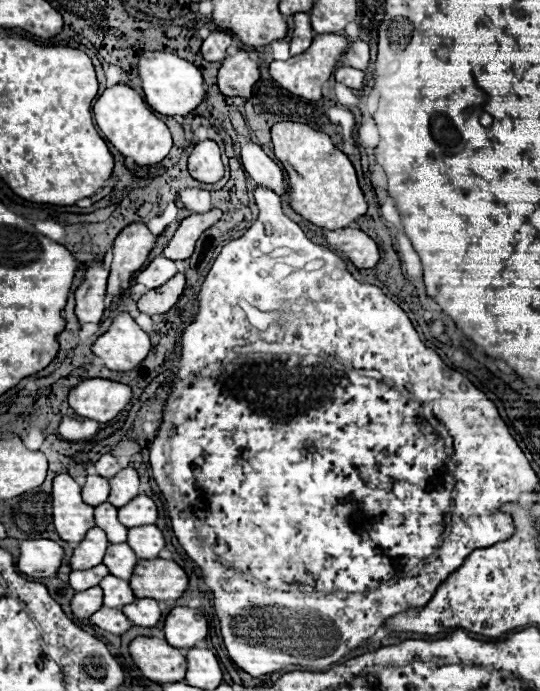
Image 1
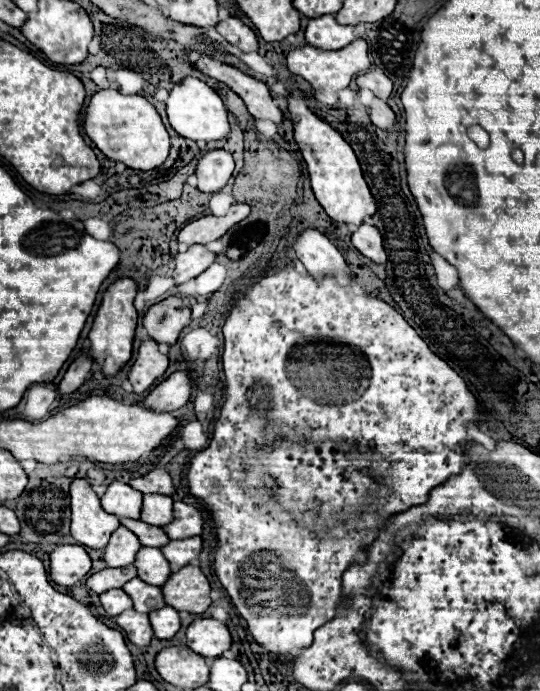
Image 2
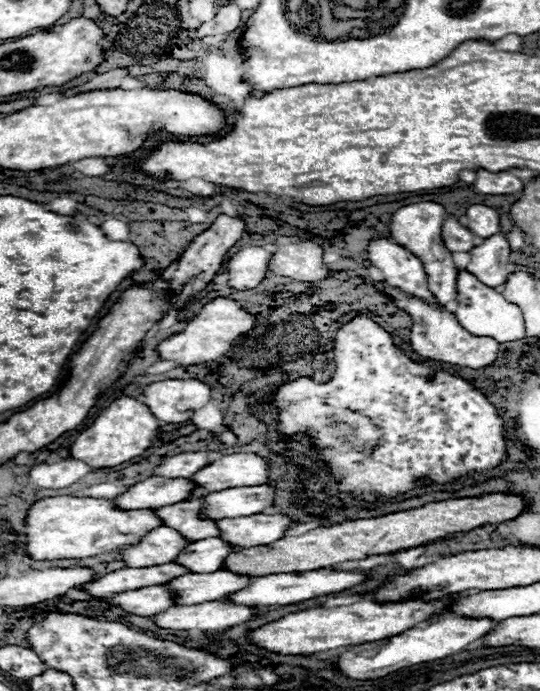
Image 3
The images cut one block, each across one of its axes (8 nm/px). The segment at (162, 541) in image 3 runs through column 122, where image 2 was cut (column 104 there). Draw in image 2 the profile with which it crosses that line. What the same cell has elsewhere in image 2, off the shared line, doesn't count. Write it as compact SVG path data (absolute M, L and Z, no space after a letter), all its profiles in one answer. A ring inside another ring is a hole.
M120 526L112 534L108 546L104 548L104 562L110 568L124 568L134 562L138 550L140 550L138 538L128 528Z

